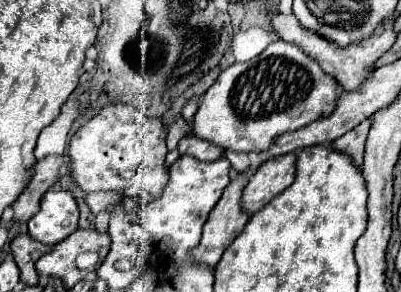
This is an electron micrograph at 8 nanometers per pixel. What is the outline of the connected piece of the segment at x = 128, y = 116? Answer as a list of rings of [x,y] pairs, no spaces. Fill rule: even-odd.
[[[112,105],[112,107],[104,107],[100,113],[96,113],[90,121],[86,121],[72,137],[70,141],[70,157],[72,157],[72,173],[76,183],[86,191],[118,191],[122,189],[126,197],[138,195],[144,203],[154,201],[156,197],[160,197],[162,187],[168,181],[168,169],[164,167],[164,159],[166,159],[166,129],[162,125],[160,119],[156,117],[142,117],[140,113],[136,113],[136,109],[132,105]]]

